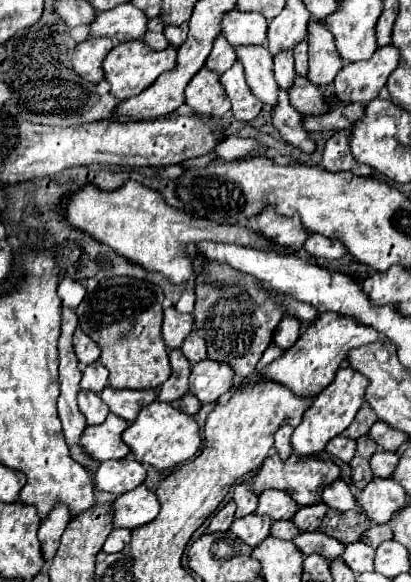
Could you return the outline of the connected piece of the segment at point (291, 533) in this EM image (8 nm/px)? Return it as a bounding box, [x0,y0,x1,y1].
[272,520,300,540]

